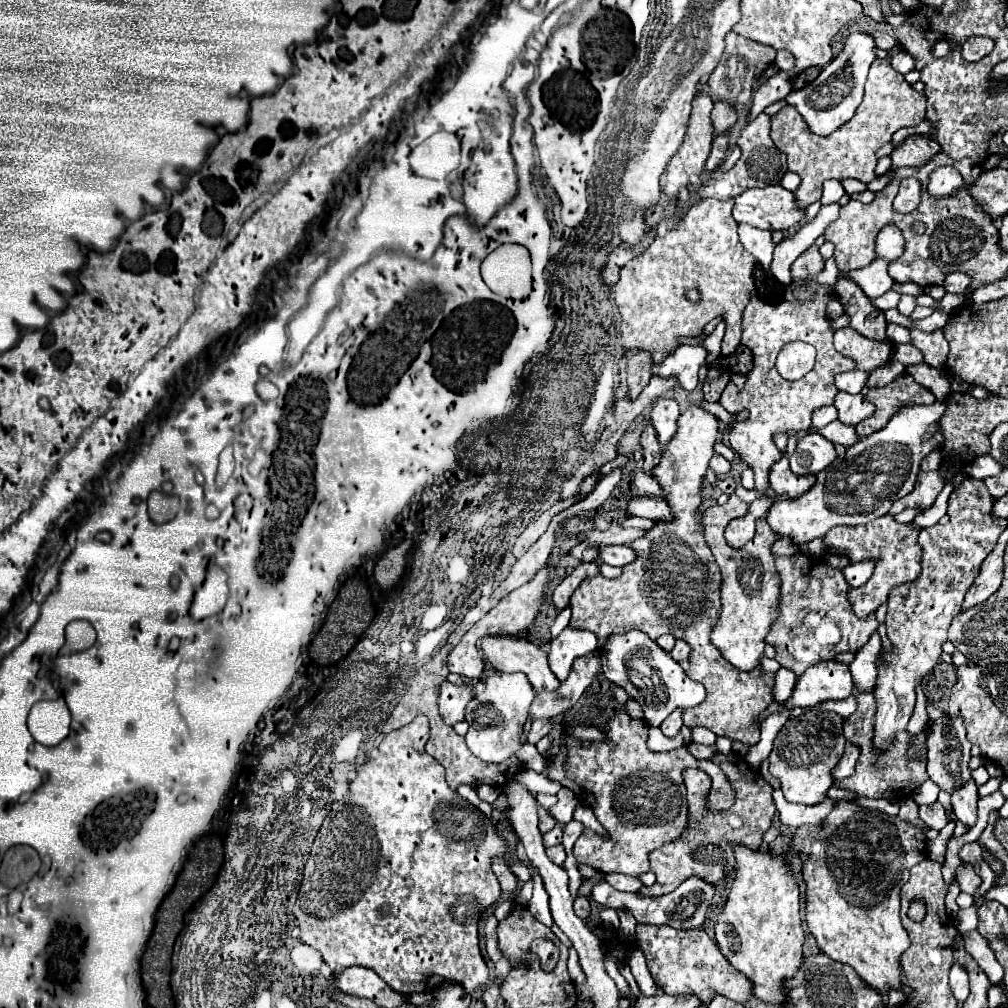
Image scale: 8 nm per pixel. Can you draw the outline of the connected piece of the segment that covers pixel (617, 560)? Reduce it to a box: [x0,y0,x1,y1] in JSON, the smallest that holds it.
[599,545,637,567]

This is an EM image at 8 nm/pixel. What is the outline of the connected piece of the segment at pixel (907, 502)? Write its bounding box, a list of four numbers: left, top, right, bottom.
[889,471,945,515]

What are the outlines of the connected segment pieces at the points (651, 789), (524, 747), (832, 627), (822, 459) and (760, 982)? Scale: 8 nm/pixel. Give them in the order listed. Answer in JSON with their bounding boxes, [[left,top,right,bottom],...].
[[549,713,735,877],[465,673,547,773],[767,555,879,675],[789,431,837,475],[715,847,803,1005]]

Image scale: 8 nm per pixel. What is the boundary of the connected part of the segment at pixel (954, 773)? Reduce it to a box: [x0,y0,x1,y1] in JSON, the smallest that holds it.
[927,717,971,795]

